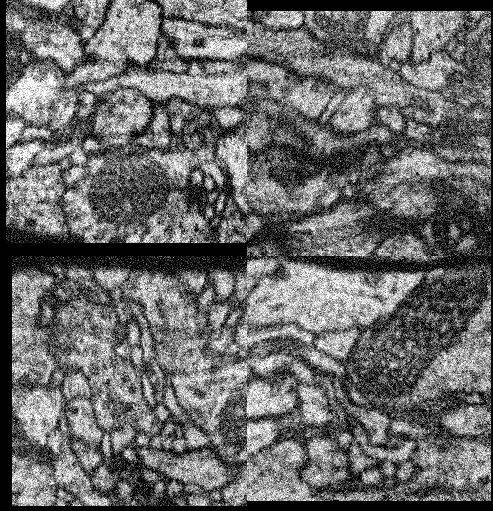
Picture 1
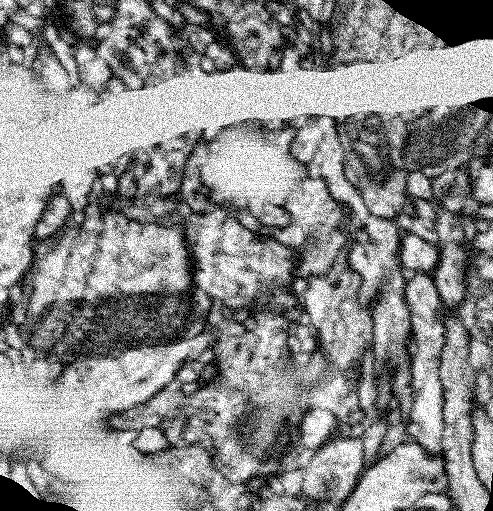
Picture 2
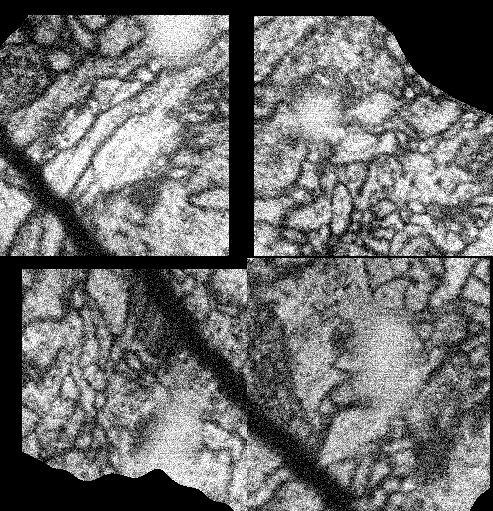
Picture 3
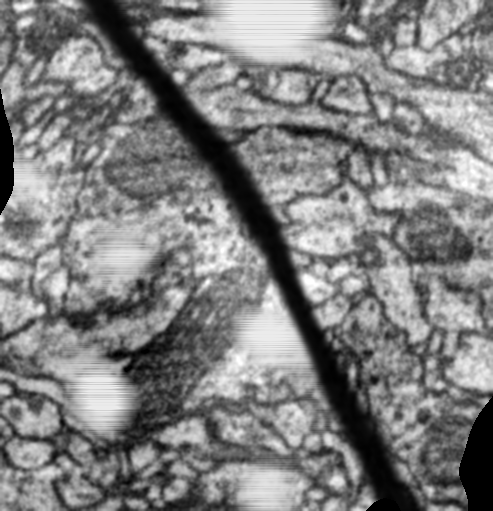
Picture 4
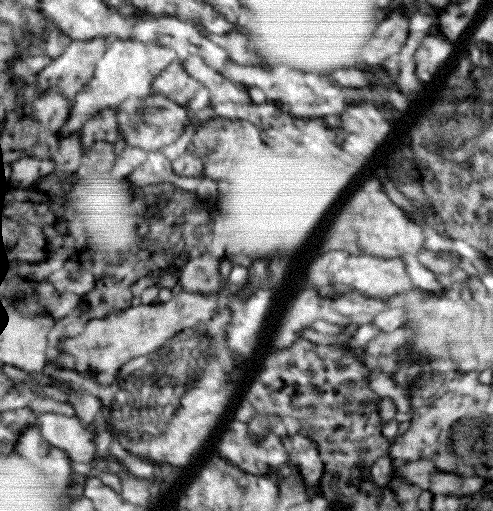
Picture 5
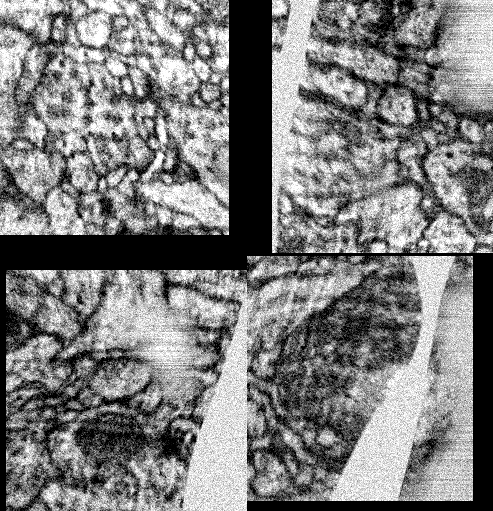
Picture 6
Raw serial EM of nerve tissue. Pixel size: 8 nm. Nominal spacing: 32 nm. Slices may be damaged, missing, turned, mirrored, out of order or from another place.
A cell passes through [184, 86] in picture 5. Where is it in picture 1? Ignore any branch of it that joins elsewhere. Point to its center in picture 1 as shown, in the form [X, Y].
[167, 59]

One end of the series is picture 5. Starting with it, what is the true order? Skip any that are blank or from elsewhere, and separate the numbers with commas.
5, 2, 6, 1, 4, 3

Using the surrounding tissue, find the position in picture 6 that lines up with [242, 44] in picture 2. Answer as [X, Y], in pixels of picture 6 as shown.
[158, 75]

